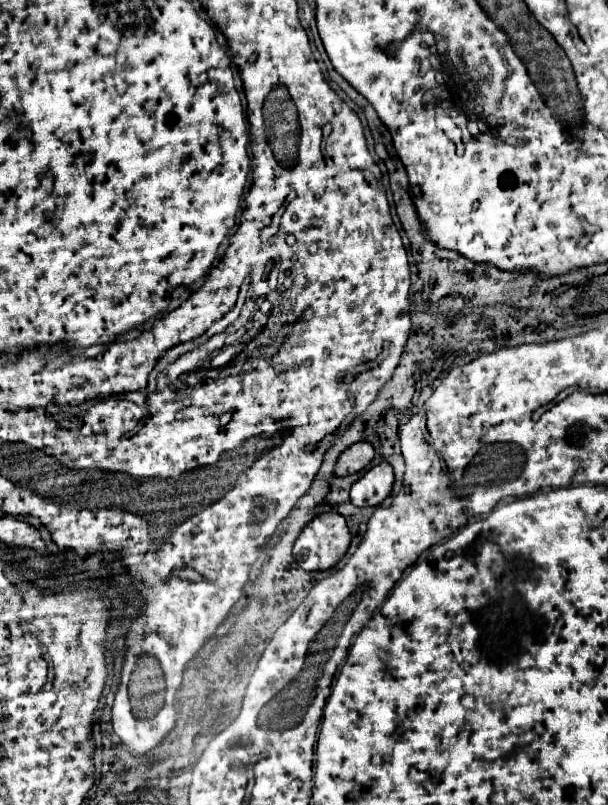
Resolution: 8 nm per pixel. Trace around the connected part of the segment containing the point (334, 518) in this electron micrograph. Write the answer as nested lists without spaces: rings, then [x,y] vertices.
[[[324,513],[312,519],[294,543],[294,559],[304,571],[334,567],[350,545],[350,531],[338,513]]]

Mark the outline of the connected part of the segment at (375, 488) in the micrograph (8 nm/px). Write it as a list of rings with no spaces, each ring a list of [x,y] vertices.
[[[384,461],[370,471],[366,471],[350,489],[350,499],[356,507],[366,505],[380,505],[392,491],[394,483],[394,471]]]

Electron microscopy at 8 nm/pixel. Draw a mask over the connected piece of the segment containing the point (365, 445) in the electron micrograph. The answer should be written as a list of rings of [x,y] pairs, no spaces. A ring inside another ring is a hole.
[[[358,441],[350,445],[342,455],[338,457],[338,463],[334,467],[336,475],[350,475],[362,471],[370,461],[374,459],[374,447],[368,441]]]

